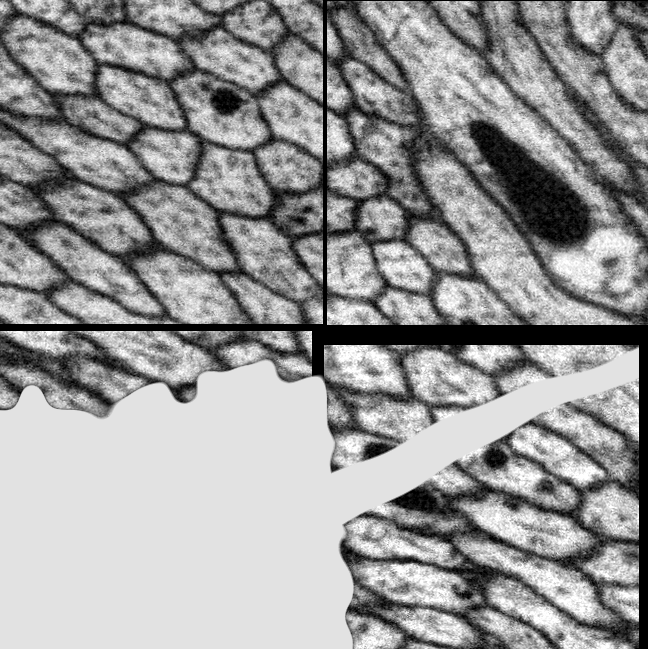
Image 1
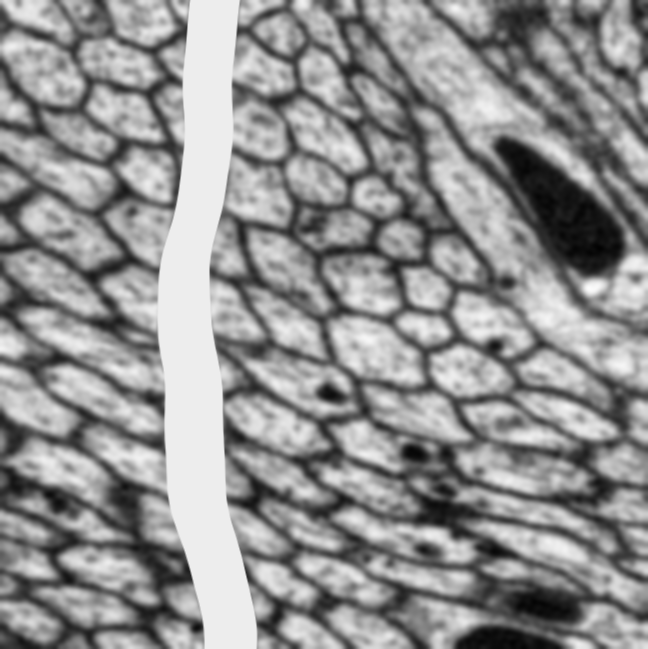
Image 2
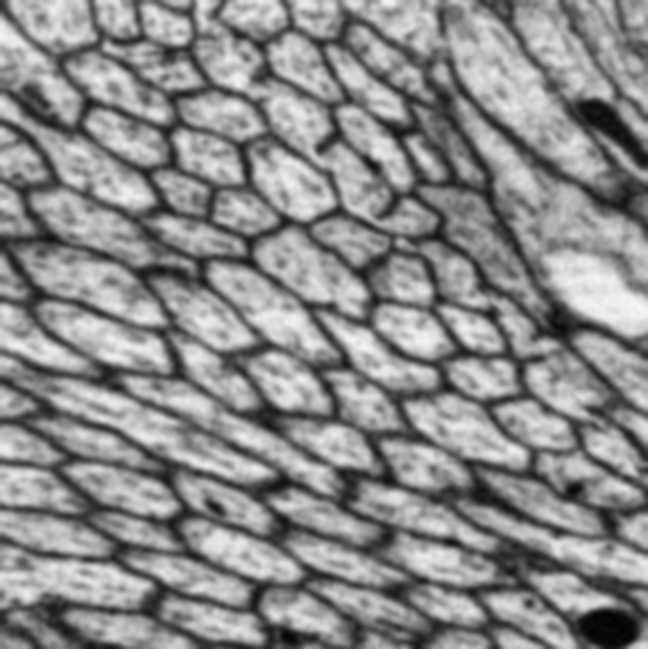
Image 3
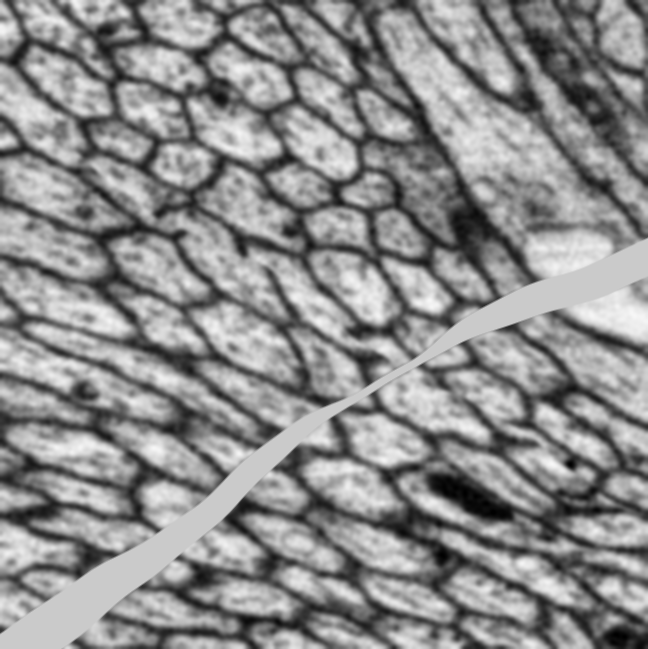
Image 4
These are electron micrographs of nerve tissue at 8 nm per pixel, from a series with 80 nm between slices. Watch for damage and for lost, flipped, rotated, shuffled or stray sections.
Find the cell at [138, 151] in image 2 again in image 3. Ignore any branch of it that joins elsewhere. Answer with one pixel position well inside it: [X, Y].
[240, 210]

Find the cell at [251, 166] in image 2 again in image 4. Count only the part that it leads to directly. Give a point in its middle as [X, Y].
[239, 197]

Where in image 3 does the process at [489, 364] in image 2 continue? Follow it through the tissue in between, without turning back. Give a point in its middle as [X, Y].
[528, 420]

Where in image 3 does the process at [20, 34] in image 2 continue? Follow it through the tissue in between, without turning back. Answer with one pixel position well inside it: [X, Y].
[143, 146]

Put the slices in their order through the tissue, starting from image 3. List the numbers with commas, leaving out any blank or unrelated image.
3, 4, 1, 2

